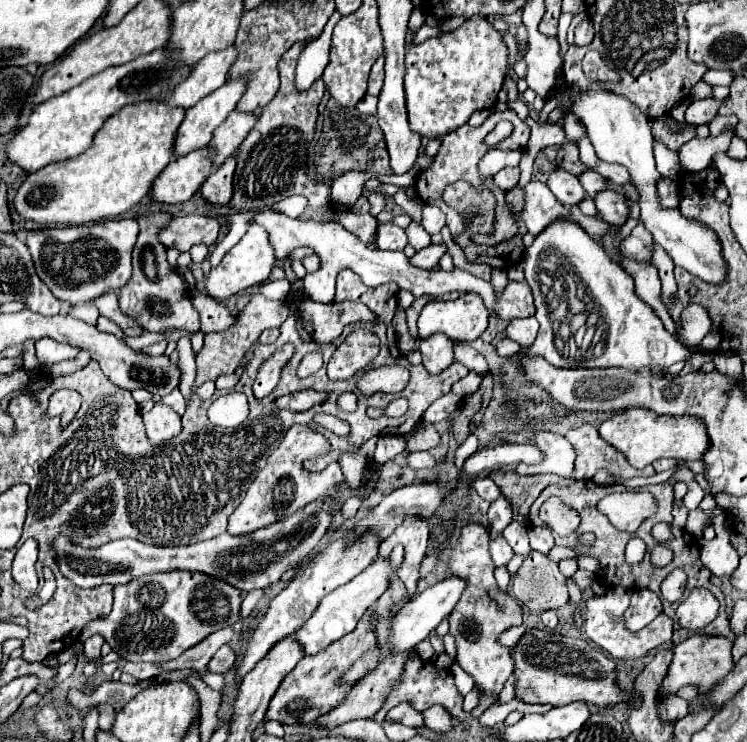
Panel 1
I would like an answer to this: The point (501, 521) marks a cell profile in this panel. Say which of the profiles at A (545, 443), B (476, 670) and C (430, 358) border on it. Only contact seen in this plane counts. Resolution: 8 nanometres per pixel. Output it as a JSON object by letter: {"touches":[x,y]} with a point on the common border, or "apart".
{"A":"apart","B":{"touches":[487,532]},"C":"apart"}

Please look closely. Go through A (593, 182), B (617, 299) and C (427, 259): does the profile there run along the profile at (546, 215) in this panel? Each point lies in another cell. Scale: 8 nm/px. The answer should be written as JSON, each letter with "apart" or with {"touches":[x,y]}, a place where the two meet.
{"A":"apart","B":{"touches":[551,223]},"C":"apart"}

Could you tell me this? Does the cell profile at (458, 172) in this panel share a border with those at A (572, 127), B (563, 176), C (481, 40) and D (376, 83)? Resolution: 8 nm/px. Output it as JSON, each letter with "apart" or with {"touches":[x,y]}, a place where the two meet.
{"A":"apart","B":"apart","C":{"touches":[455,129]},"D":"apart"}

